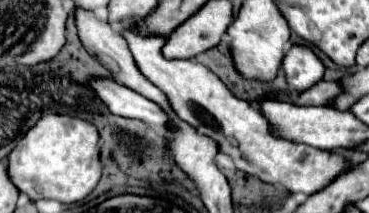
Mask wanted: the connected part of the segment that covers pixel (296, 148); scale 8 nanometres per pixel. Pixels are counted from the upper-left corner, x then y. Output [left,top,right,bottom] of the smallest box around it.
[122,19,348,195]

